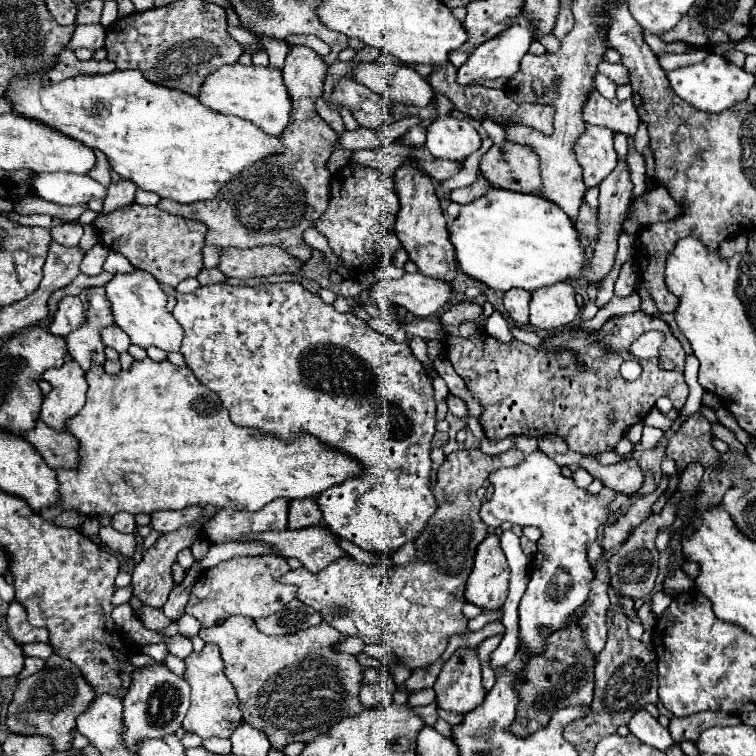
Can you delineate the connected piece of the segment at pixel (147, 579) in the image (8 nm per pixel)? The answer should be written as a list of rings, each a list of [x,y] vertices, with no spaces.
[[[178,528],[176,532],[170,532],[170,534],[164,534],[158,538],[158,542],[148,548],[144,552],[144,558],[136,564],[134,572],[132,572],[132,592],[146,604],[146,606],[152,606],[152,608],[160,608],[166,604],[168,600],[168,594],[172,592],[174,588],[174,580],[172,580],[172,564],[176,562],[176,554],[184,548],[190,548],[194,544],[192,536],[196,536],[198,528]]]

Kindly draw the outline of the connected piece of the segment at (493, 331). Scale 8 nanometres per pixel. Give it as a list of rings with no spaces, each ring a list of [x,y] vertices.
[[[494,312],[488,318],[488,322],[486,322],[486,334],[492,336],[492,338],[496,338],[496,340],[500,340],[500,342],[506,342],[506,344],[514,340],[514,336],[512,336],[512,332],[508,328],[508,322],[506,322],[506,318],[500,312]]]

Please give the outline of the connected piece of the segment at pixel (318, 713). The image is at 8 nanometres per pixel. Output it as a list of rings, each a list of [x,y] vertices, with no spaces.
[[[230,616],[228,620],[202,628],[200,638],[204,642],[214,642],[220,646],[222,660],[226,664],[226,676],[234,684],[240,700],[242,720],[256,730],[262,730],[272,750],[284,750],[292,742],[312,742],[320,734],[328,732],[338,720],[358,716],[362,712],[362,704],[358,698],[362,686],[364,668],[356,660],[356,656],[348,652],[338,652],[334,646],[344,642],[346,636],[336,632],[330,624],[322,622],[304,632],[296,632],[292,636],[268,636],[256,630],[254,620],[246,616]]]

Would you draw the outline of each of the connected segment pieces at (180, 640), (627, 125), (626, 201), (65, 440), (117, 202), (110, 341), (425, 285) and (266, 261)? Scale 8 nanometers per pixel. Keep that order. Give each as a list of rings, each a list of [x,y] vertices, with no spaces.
[[[168,636],[168,638],[164,638],[162,642],[168,646],[168,652],[170,652],[170,654],[180,656],[182,660],[192,654],[192,642],[190,642],[190,638],[186,638],[186,636]]]
[[[598,90],[588,94],[588,100],[582,108],[582,118],[588,124],[604,126],[612,132],[624,132],[626,136],[634,136],[640,122],[632,100],[608,100]]]
[[[626,162],[620,164],[608,174],[608,178],[602,180],[600,184],[600,206],[598,206],[598,242],[594,246],[594,256],[588,260],[588,268],[584,268],[584,278],[588,284],[598,284],[606,278],[610,268],[614,266],[614,256],[618,250],[618,236],[622,232],[622,224],[630,206],[630,196],[632,196],[632,182],[628,174]]]
[[[42,420],[36,422],[32,432],[24,432],[24,438],[42,454],[44,462],[50,468],[74,468],[78,464],[76,438],[68,436],[68,432],[56,432],[48,428]]]
[[[120,180],[120,182],[114,182],[110,188],[108,188],[108,194],[104,198],[104,208],[102,212],[114,212],[122,206],[128,206],[134,202],[134,192],[136,192],[136,186],[132,182],[126,182],[126,180]]]
[[[116,324],[106,326],[106,328],[100,332],[100,336],[102,336],[102,342],[104,342],[106,346],[114,348],[116,352],[126,352],[128,346],[130,346],[130,340],[128,340],[126,332],[122,332]]]
[[[418,272],[404,274],[392,282],[378,282],[370,290],[370,298],[380,312],[388,312],[388,308],[404,308],[420,318],[432,316],[440,306],[446,306],[450,296],[450,284],[420,276]]]
[[[254,246],[248,250],[226,248],[218,268],[230,278],[268,278],[272,274],[296,274],[302,262],[280,246]]]

